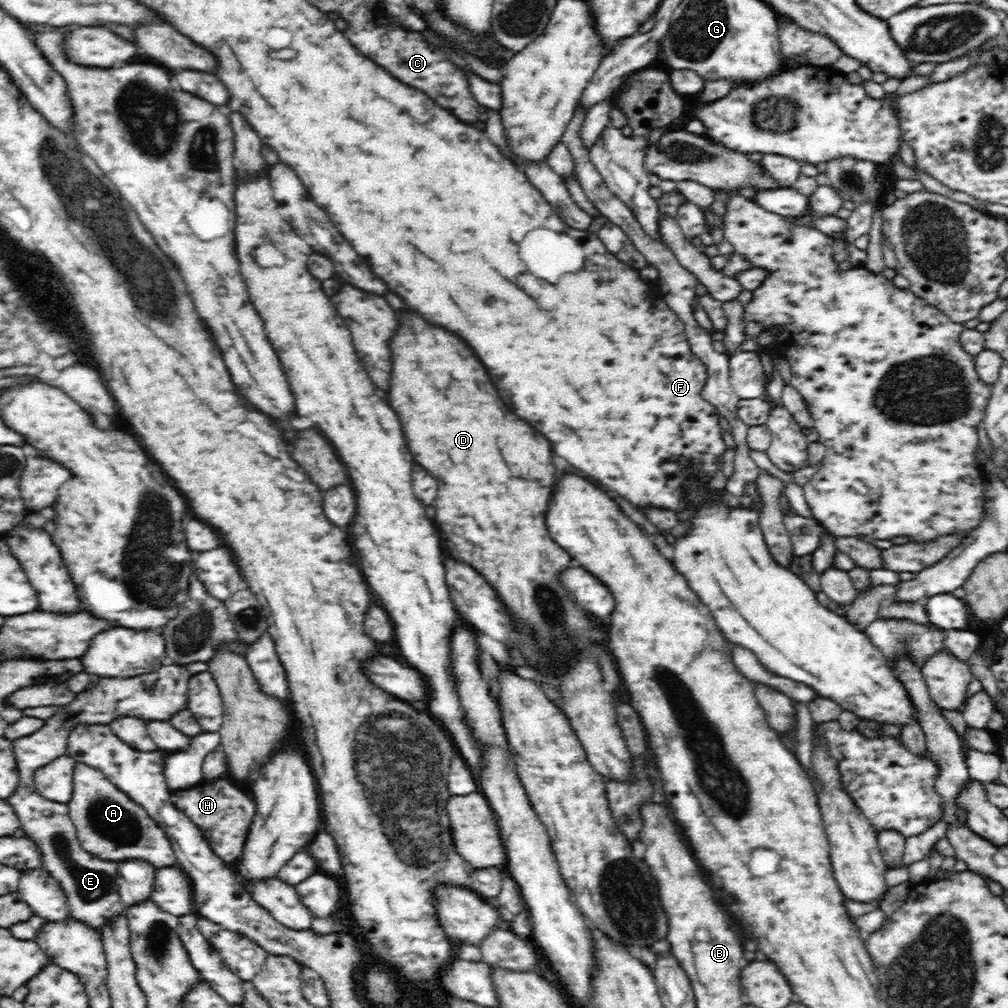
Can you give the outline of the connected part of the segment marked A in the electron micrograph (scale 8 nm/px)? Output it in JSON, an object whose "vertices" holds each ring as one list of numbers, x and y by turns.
{"vertices":[[76,762,72,774,73,796,66,803,76,826,81,847,105,861,142,860,156,869,177,864,176,855,165,830,130,796,110,782,101,770]]}

